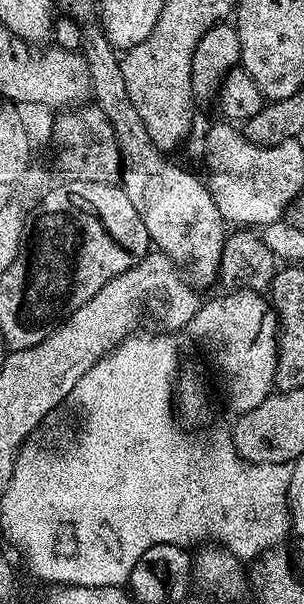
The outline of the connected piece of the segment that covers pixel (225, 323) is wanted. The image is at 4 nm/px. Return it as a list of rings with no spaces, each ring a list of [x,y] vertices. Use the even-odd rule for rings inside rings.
[[[232,289],[228,295],[201,302],[198,313],[188,322],[186,334],[196,342],[196,347],[212,362],[220,383],[224,386],[224,399],[232,413],[258,409],[262,401],[273,394],[276,387],[276,341],[278,338],[278,320],[271,302],[259,290]]]

